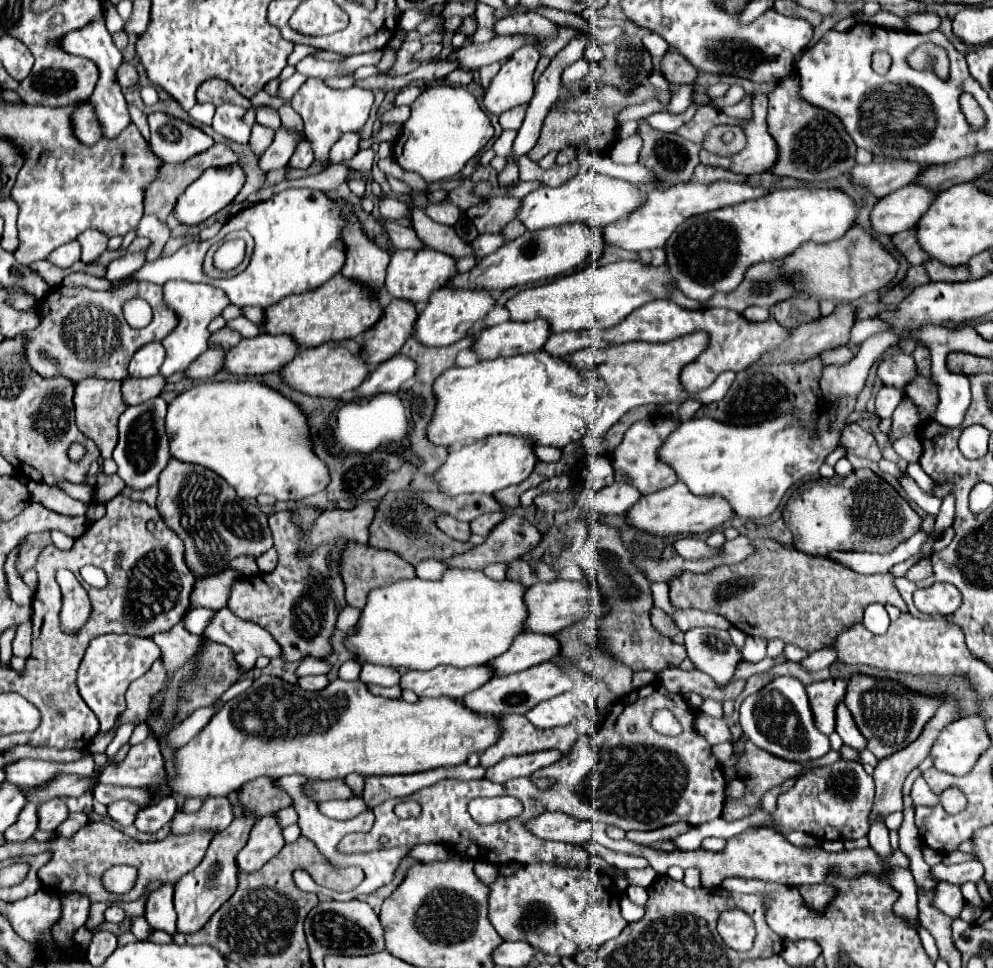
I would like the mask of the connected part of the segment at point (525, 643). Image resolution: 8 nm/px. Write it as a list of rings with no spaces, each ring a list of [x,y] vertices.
[[[522,633],[516,637],[516,641],[510,645],[506,653],[492,659],[492,667],[496,675],[510,675],[524,671],[532,665],[540,665],[560,653],[560,641],[556,635],[544,635],[544,633]]]

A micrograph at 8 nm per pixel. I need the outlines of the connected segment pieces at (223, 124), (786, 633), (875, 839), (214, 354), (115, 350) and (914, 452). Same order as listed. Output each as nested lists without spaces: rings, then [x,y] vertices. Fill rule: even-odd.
[[[224,103],[216,109],[212,127],[216,133],[224,135],[230,141],[236,143],[248,143],[250,129],[256,123],[254,119],[254,107],[252,109],[242,109],[232,103]]]
[[[754,539],[752,545],[754,553],[748,555],[742,563],[726,565],[706,575],[684,573],[674,579],[670,583],[672,605],[676,605],[678,609],[702,609],[718,613],[746,635],[764,639],[778,637],[784,643],[804,649],[808,655],[826,645],[832,645],[832,641],[836,641],[836,637],[844,633],[844,629],[860,623],[862,613],[870,603],[892,603],[900,611],[908,611],[898,589],[894,587],[892,575],[860,575],[828,557],[814,557],[796,549],[786,549],[774,539]]]
[[[876,821],[868,833],[868,841],[872,845],[872,849],[884,859],[888,857],[890,853],[894,853],[894,849],[890,847],[890,839],[888,839],[888,829],[882,821]]]
[[[212,345],[208,351],[204,351],[186,369],[186,377],[190,377],[190,379],[212,379],[222,369],[224,357],[226,357],[226,349],[222,345]]]
[[[132,281],[128,285],[122,285],[120,289],[112,289],[112,291],[92,291],[88,287],[56,287],[52,289],[46,299],[42,299],[38,303],[38,313],[42,315],[42,323],[32,329],[30,333],[22,333],[28,343],[26,343],[26,359],[30,363],[30,367],[40,373],[42,377],[54,377],[54,375],[64,375],[70,377],[74,383],[82,381],[84,377],[104,377],[104,379],[126,379],[128,377],[128,361],[132,357],[132,353],[136,353],[136,349],[140,349],[140,345],[146,345],[150,341],[162,341],[168,333],[172,333],[176,329],[176,313],[166,305],[164,297],[162,297],[162,287],[156,283],[146,283],[146,281]],[[132,297],[142,297],[150,303],[152,311],[154,311],[154,319],[148,327],[144,329],[132,329],[126,325],[124,315],[122,315],[122,303],[132,299]],[[50,359],[56,359],[58,365],[54,365]]]
[[[915,433],[897,439],[893,443],[893,448],[907,462],[918,462],[923,450],[922,443]]]

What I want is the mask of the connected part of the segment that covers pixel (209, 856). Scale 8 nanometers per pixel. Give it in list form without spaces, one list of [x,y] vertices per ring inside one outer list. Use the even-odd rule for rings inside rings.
[[[246,811],[240,817],[236,817],[224,831],[220,831],[212,839],[212,843],[210,843],[204,859],[200,861],[200,865],[194,867],[190,873],[186,873],[176,883],[174,907],[176,907],[176,915],[178,915],[178,921],[176,921],[176,931],[178,933],[198,931],[222,907],[222,903],[226,903],[232,897],[232,893],[238,887],[236,855],[246,845],[248,833],[254,827],[254,823],[256,823],[256,815],[252,811]]]

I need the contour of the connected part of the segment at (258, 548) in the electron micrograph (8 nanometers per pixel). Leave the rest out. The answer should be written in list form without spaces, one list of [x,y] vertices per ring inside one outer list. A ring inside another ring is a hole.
[[[170,459],[158,479],[158,511],[166,525],[174,529],[186,545],[186,565],[196,579],[222,573],[228,561],[238,555],[260,557],[272,547],[272,533],[268,517],[248,501],[240,499],[236,491],[214,471]]]

